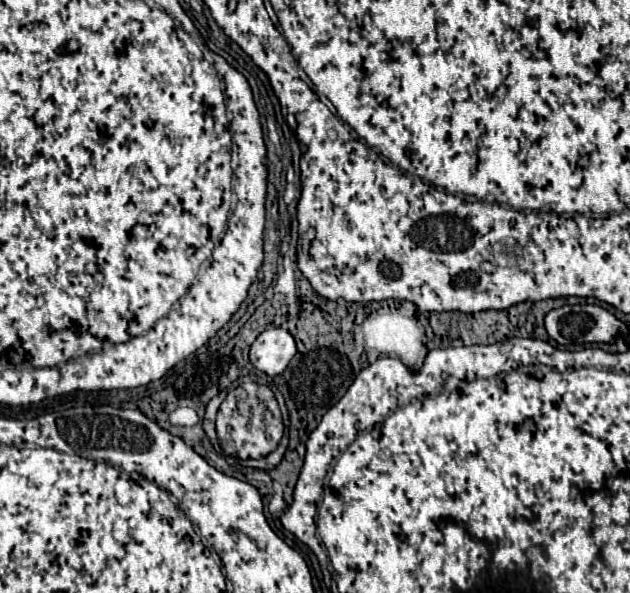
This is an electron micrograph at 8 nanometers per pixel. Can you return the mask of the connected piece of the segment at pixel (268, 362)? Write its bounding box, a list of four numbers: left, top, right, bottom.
[250,328,297,376]

